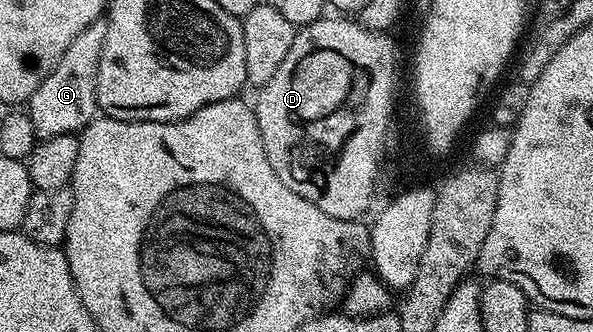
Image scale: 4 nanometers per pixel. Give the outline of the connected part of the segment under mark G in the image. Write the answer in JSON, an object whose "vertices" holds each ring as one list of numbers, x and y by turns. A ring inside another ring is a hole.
{"vertices":[[105,20,91,22,87,30,82,30,75,37,75,42,63,50,63,58,43,78,33,95,27,101,27,111,35,126,38,140,59,138,80,133,98,115,97,75,99,74,99,58,103,54,103,42,107,34]]}

